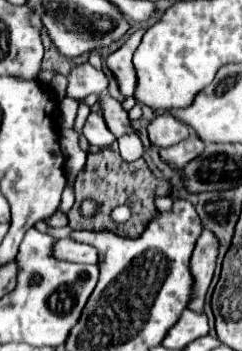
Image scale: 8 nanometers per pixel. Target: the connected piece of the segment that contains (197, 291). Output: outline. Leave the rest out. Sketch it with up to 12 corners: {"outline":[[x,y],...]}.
{"outline":[[204,229],[190,261],[194,299],[202,311],[204,295],[216,269],[218,239]]}

